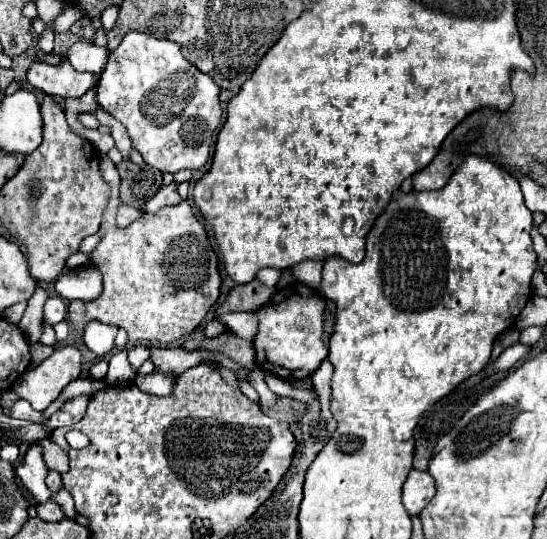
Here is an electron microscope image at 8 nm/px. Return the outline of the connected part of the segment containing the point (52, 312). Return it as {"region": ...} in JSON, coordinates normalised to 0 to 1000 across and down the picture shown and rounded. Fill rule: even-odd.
{"region":[[[91,551],[80,566],[80,599],[102,603],[121,592],[121,562],[110,551]]]}

